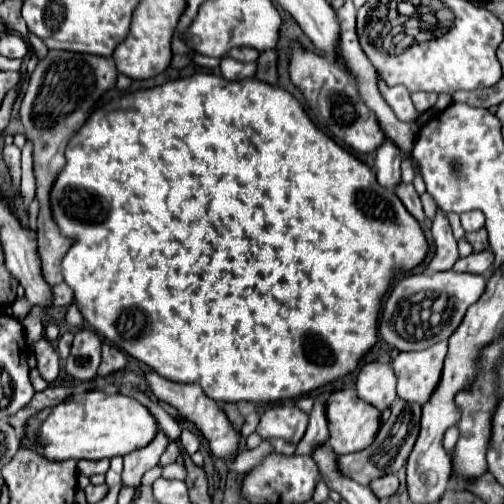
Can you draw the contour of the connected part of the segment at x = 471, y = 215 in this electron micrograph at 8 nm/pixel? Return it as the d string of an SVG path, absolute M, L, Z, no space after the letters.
M466 211L460 215L460 219L464 231L478 231L480 227L484 227L484 213L480 211Z

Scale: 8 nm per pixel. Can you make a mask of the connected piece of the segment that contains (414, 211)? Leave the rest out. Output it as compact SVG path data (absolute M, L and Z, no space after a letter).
M402 183L402 185L400 185L400 191L396 191L396 195L398 195L398 199L404 203L404 207L408 209L408 213L422 225L422 223L426 221L426 217L424 217L422 203L420 203L420 197L418 197L418 193L414 191L414 187Z

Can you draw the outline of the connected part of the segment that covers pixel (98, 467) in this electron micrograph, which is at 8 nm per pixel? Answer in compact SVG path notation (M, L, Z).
M102 459L102 461L78 461L78 471L86 477L92 477L96 473L106 473L110 467L110 461L108 459Z

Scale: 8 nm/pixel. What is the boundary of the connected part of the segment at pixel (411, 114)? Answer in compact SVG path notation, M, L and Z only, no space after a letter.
M380 81L380 91L386 99L386 103L392 107L394 115L400 119L400 121L406 121L406 123L416 123L418 119L418 113L410 101L410 93L404 91L404 87L396 85L396 87L388 87Z

